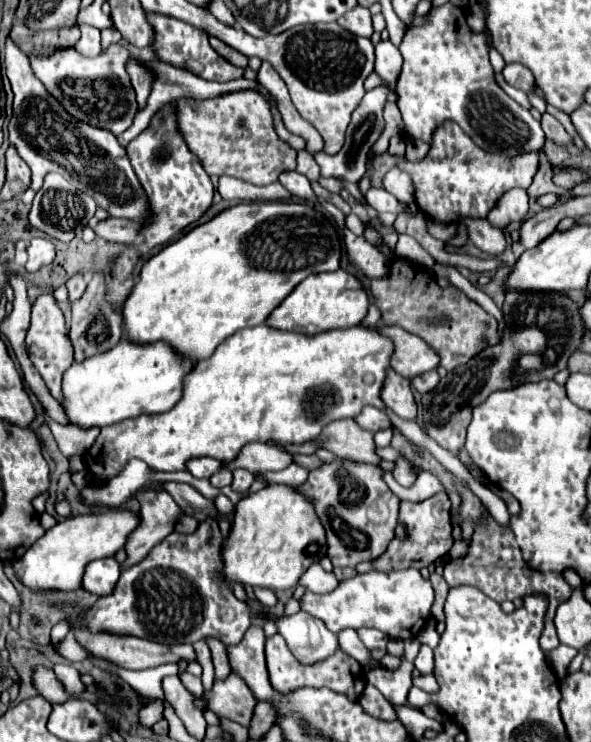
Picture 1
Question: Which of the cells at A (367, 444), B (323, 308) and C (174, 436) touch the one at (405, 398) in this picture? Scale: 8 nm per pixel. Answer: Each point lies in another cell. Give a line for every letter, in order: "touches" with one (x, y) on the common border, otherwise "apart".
A: apart
B: apart
C: touches (382, 388)

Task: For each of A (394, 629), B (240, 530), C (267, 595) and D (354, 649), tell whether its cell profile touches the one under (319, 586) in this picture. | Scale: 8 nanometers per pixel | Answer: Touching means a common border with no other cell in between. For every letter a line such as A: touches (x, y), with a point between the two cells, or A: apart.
A: touches (323, 593)
B: touches (306, 571)
C: apart
D: apart

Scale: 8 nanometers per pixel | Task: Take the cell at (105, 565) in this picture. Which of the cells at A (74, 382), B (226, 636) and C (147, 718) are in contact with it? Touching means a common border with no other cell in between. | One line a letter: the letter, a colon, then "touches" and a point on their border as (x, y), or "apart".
A: apart
B: touches (114, 587)
C: apart

